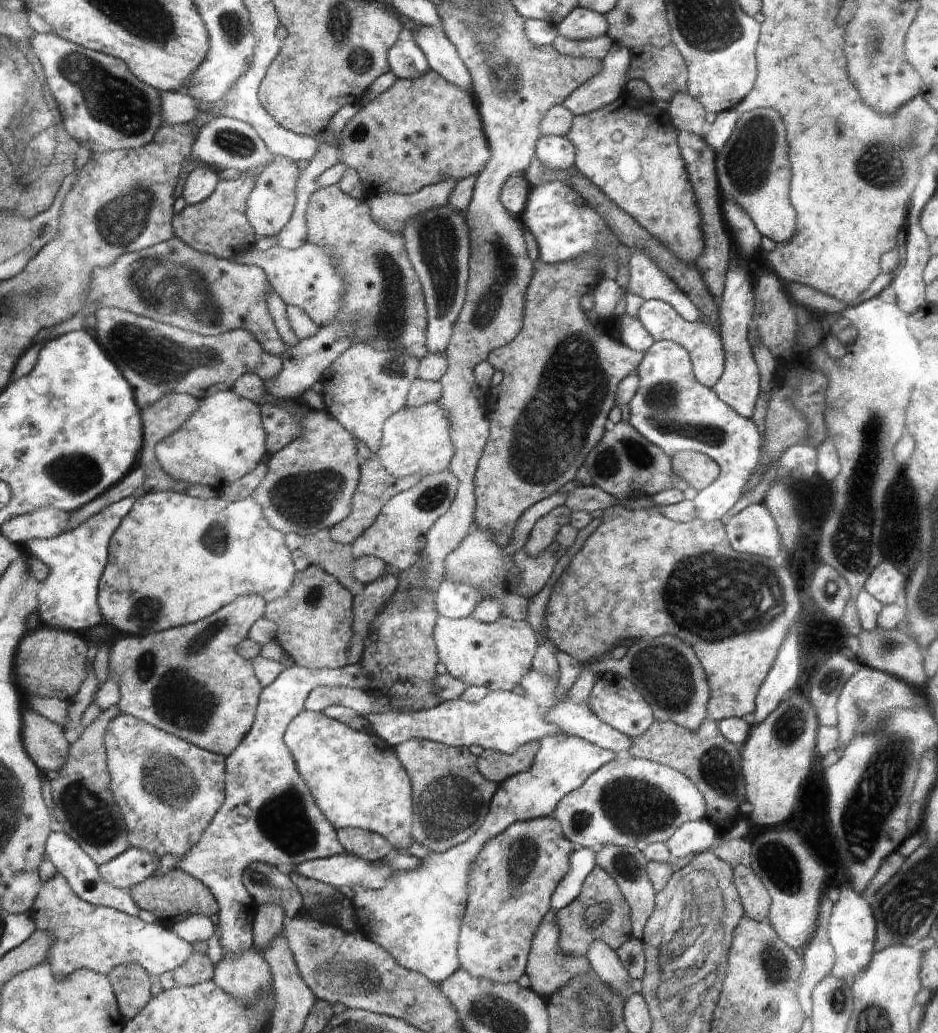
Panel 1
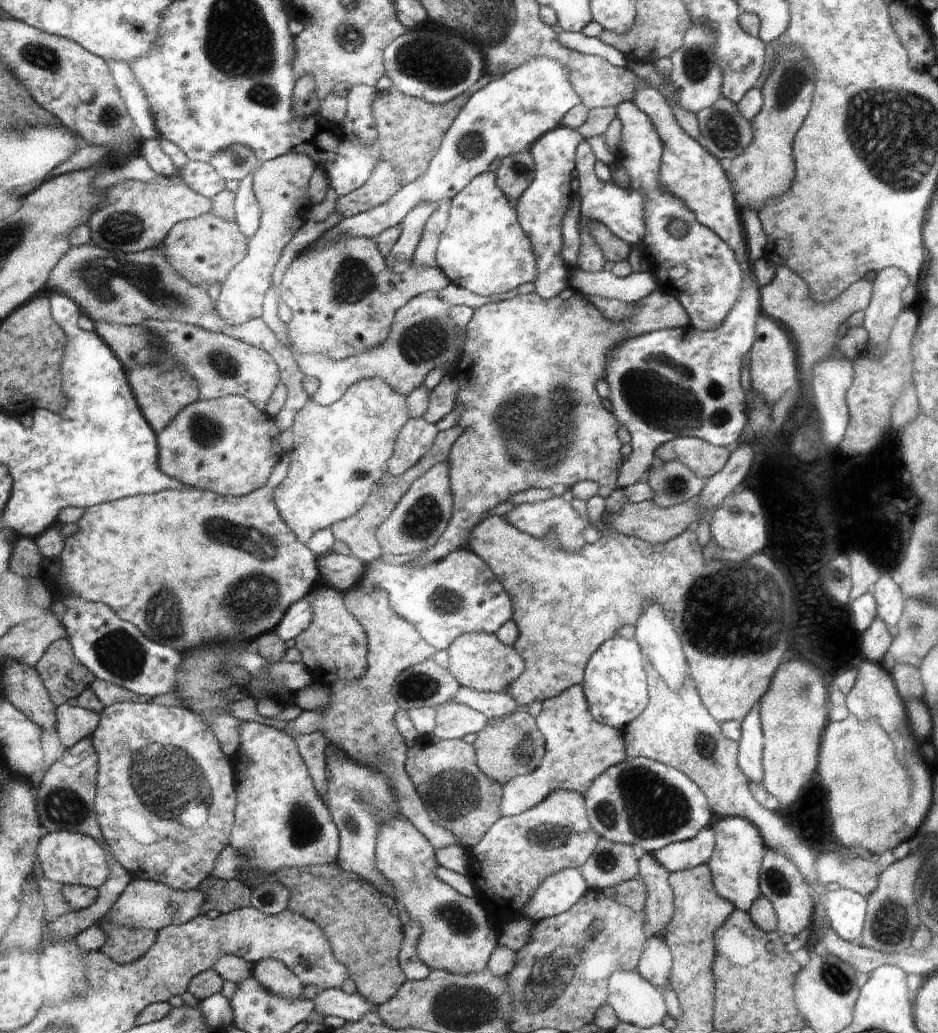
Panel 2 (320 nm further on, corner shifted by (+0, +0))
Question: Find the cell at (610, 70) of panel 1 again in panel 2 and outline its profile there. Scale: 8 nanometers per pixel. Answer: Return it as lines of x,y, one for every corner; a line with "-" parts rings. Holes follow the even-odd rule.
540,55
510,69
498,80
489,82
482,90
469,96
458,116
448,128
440,149
433,156
428,170
384,204
369,211
346,217
324,231
304,250
317,251
336,243
339,238
366,237
375,239
388,227
399,225
417,204
442,199
453,199
476,176
488,171
490,164
524,150
526,144
548,134
561,124
562,117
581,103
569,80
569,69
559,60

